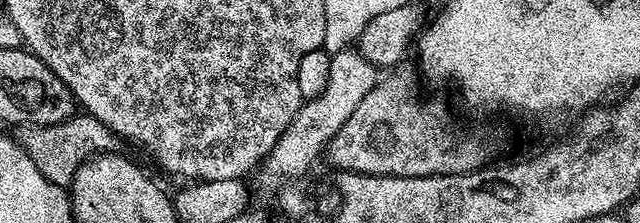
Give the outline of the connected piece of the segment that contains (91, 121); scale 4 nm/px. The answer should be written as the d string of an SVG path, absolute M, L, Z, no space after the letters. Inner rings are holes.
M88 113L74 114L73 118L55 125L43 125L42 127L25 125L20 128L20 131L21 147L29 154L31 161L35 161L43 177L47 177L47 181L63 188L68 188L72 184L75 173L88 159L92 159L94 155L104 155L114 150L113 132L105 123L100 123L94 115Z

